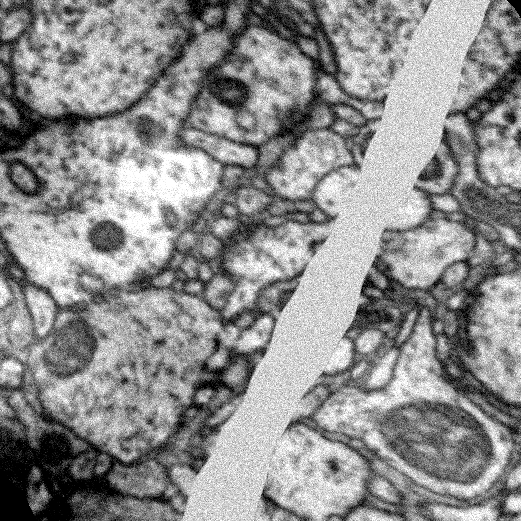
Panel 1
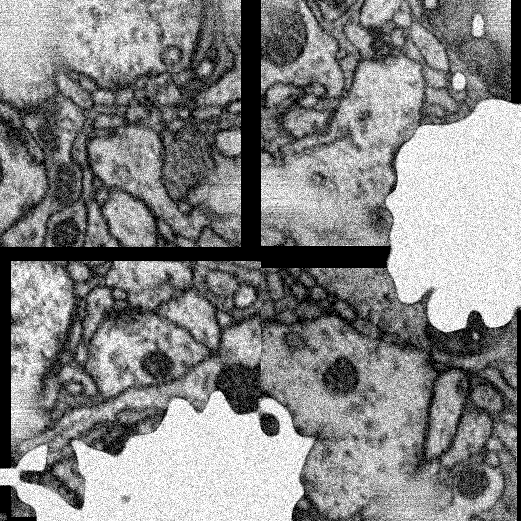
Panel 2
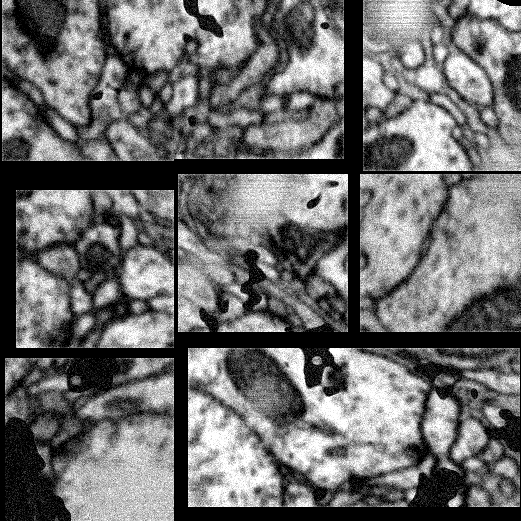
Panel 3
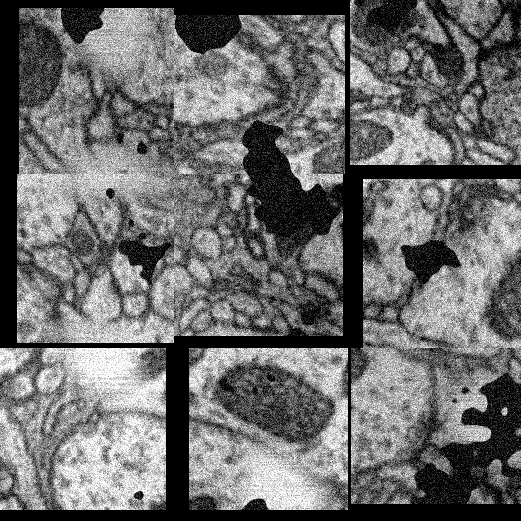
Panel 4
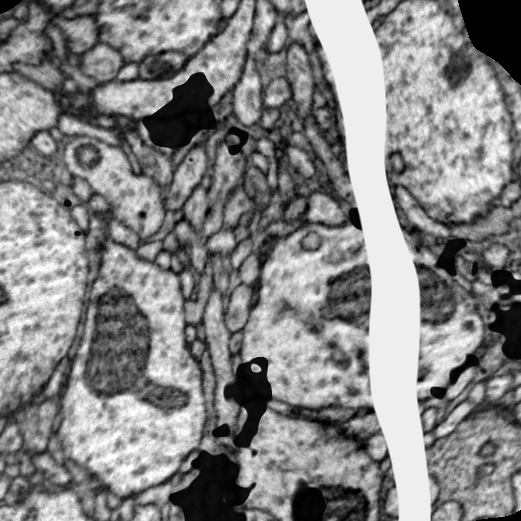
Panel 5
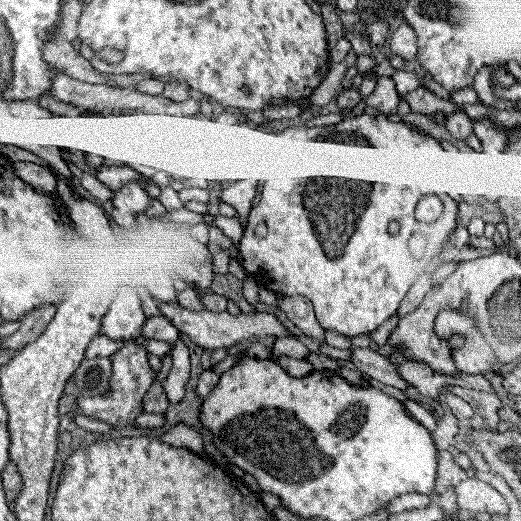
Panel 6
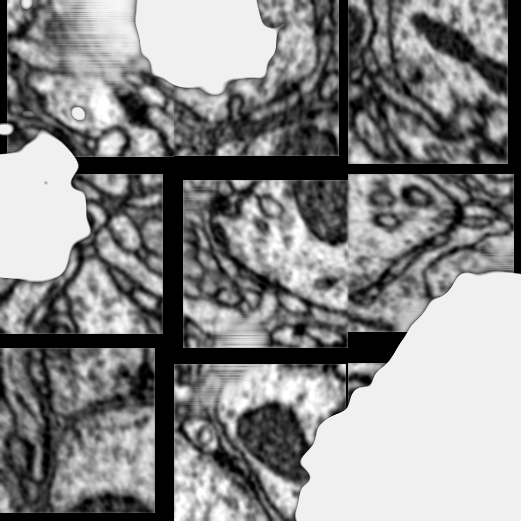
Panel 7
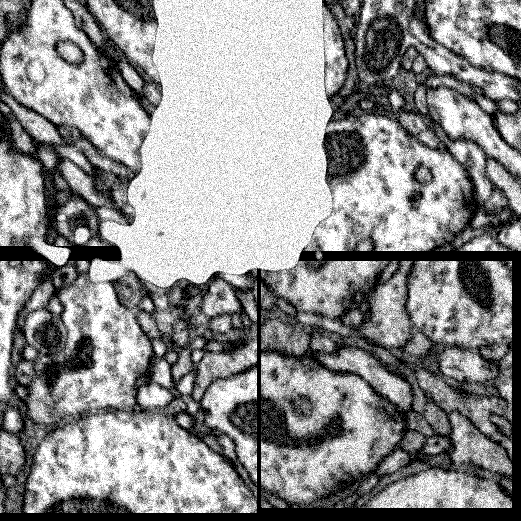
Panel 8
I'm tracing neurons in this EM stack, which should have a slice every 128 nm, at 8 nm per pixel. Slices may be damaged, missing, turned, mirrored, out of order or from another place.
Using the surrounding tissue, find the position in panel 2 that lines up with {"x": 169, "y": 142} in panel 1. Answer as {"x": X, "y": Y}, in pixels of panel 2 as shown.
{"x": 245, "y": 374}

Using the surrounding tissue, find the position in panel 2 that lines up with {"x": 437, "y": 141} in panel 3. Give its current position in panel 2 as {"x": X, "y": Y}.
{"x": 398, "y": 119}

